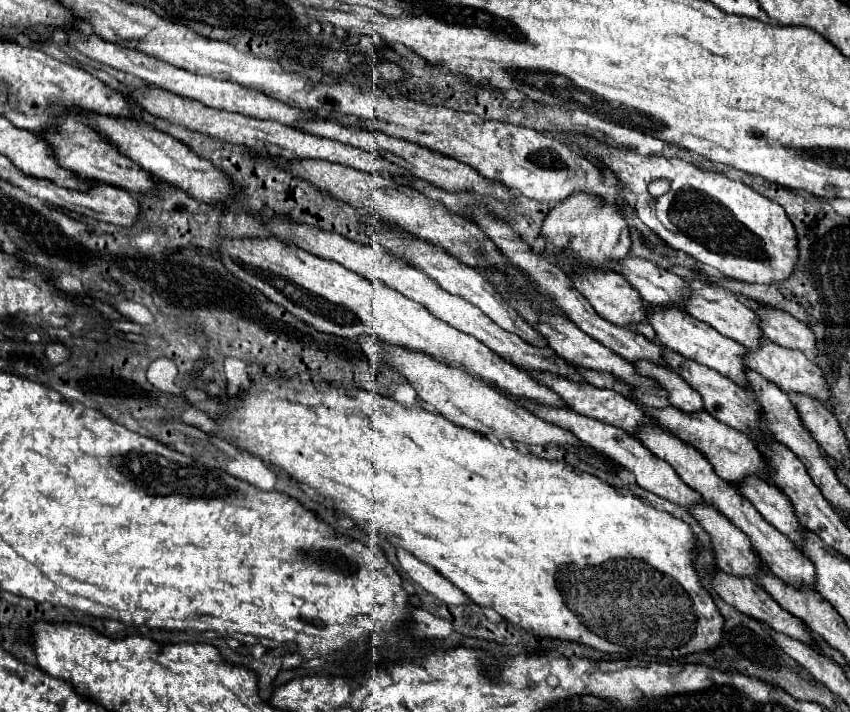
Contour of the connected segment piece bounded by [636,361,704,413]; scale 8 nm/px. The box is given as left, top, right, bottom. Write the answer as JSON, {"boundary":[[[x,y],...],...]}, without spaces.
{"boundary":[[[638,361],[636,369],[642,375],[650,375],[650,377],[658,379],[660,385],[668,389],[670,405],[684,409],[686,413],[704,411],[704,401],[700,401],[700,395],[694,393],[694,389],[686,381],[680,381],[680,377],[676,377],[676,373],[672,373],[670,369],[658,367],[658,365],[648,363],[648,361]]]}

